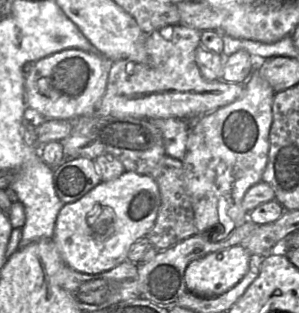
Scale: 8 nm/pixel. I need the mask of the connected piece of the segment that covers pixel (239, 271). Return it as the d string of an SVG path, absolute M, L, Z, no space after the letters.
M235 245L190 262L185 271L187 290L205 296L227 292L248 272L250 256L243 246Z

